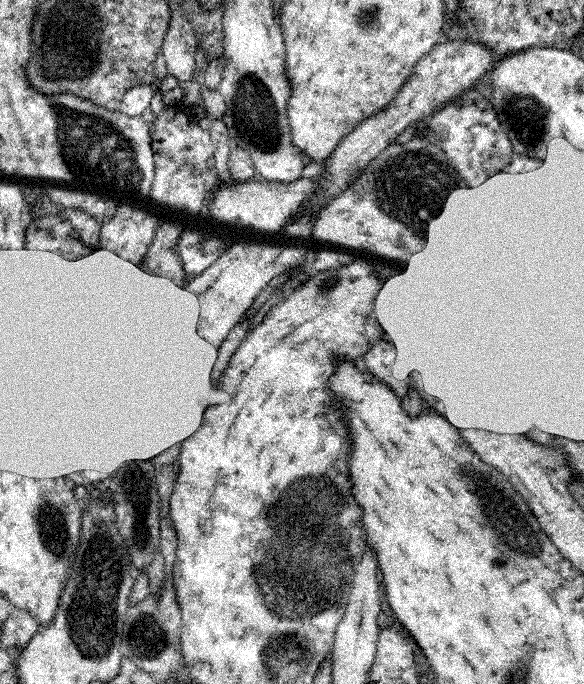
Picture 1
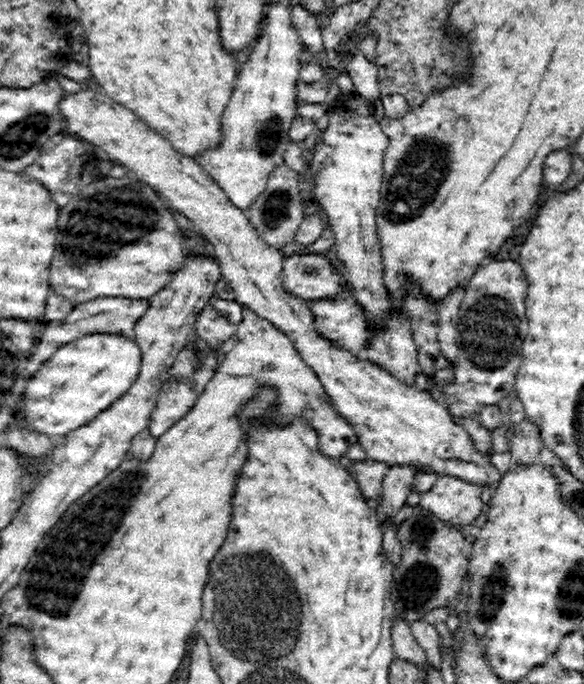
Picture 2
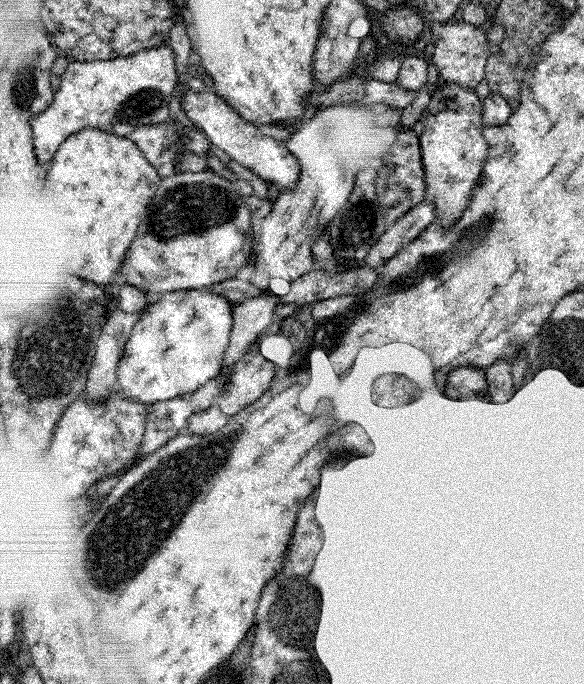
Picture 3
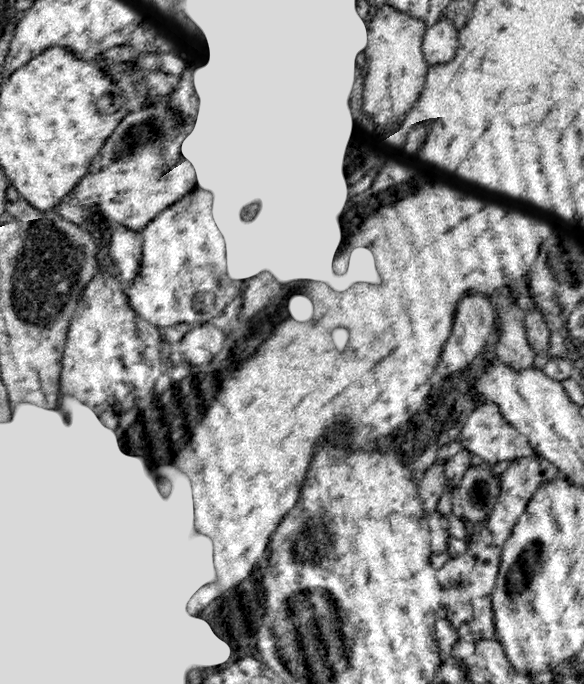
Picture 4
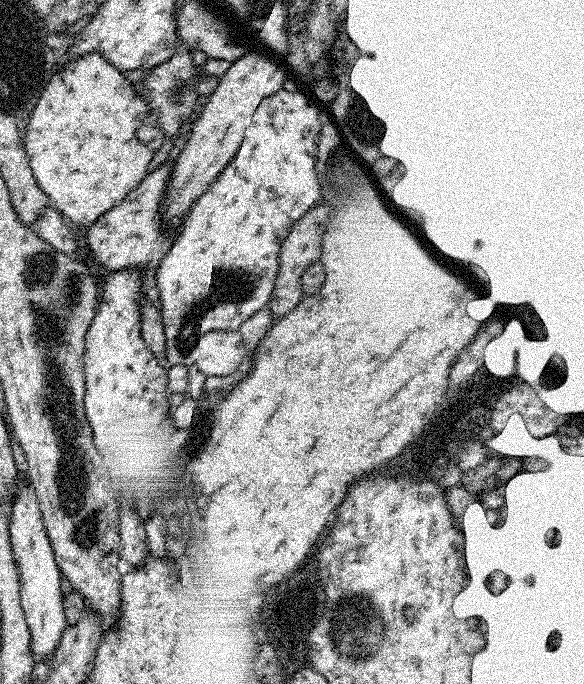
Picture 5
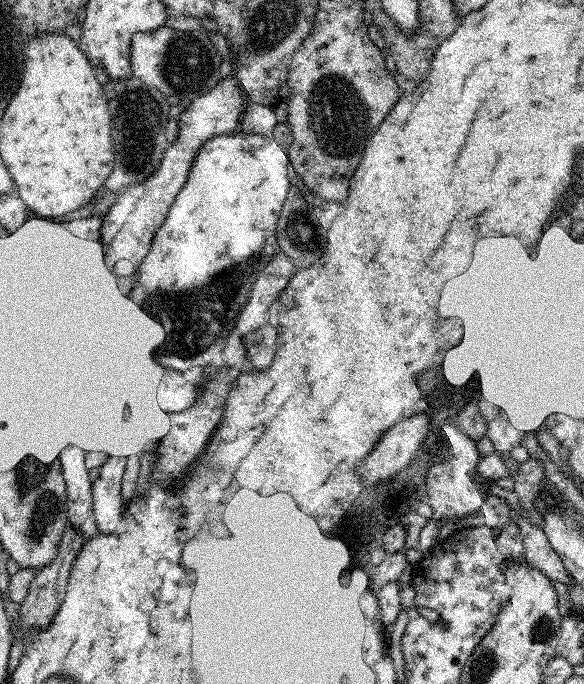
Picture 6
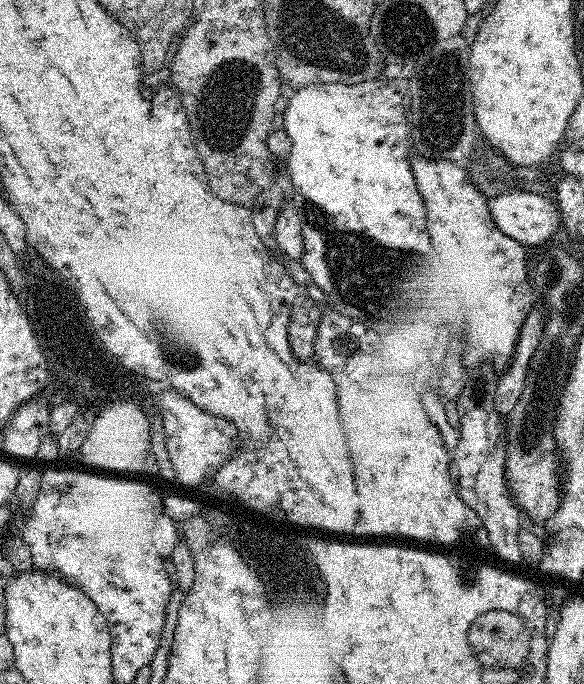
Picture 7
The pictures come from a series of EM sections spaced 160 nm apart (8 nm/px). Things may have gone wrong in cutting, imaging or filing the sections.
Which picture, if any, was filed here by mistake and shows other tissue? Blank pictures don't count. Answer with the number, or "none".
none

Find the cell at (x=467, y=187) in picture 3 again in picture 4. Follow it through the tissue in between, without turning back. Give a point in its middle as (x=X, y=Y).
(x=397, y=73)

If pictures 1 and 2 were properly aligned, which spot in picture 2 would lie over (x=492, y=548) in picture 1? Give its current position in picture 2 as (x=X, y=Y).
(x=67, y=607)

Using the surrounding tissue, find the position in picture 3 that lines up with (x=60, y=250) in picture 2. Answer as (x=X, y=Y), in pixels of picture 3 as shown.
(x=148, y=231)

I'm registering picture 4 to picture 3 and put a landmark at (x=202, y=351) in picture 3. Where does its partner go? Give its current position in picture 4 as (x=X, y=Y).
(x=204, y=273)

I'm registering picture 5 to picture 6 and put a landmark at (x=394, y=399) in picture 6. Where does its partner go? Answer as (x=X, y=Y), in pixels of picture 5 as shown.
(x=451, y=331)

